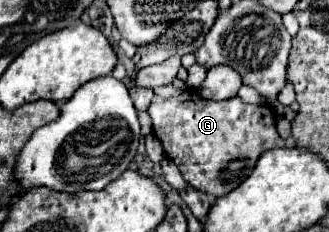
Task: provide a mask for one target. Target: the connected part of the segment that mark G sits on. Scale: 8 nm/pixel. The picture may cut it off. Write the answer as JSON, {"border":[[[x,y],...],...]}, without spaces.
{"border":[[[195,94],[185,102],[155,96],[147,112],[153,120],[153,134],[159,138],[165,154],[177,164],[189,186],[213,198],[221,198],[235,190],[251,174],[265,150],[285,146],[285,140],[277,134],[275,112],[271,106],[245,104],[239,96],[229,100],[207,100]]]}

